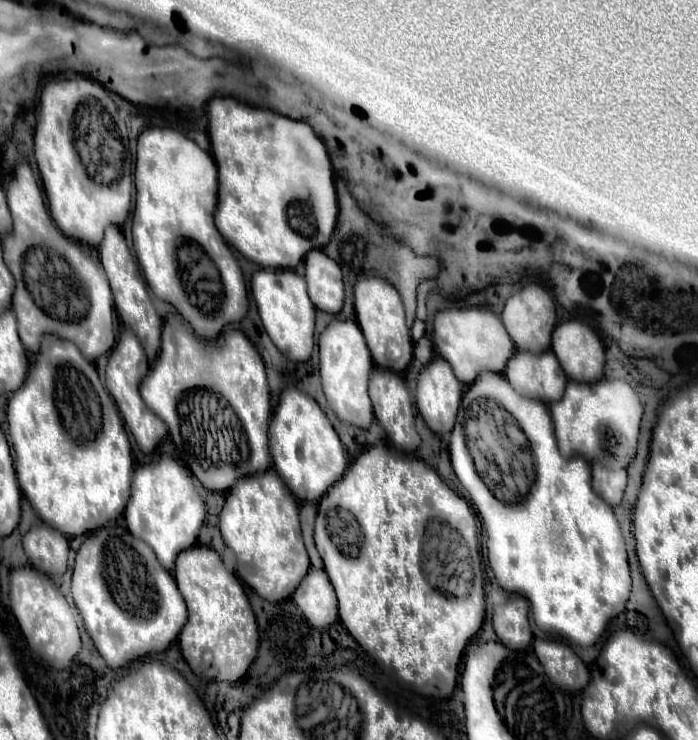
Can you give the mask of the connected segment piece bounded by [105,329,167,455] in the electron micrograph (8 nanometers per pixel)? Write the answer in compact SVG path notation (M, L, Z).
M123 329L119 335L119 341L113 347L113 353L109 355L109 363L105 367L105 387L111 393L111 397L115 399L115 405L119 409L119 413L123 415L123 421L125 421L127 429L131 431L137 447L145 455L153 453L167 435L165 423L143 403L143 399L139 395L139 385L141 385L141 379L147 375L147 371L149 371L149 363L147 363L147 357L143 353L139 339L131 331Z

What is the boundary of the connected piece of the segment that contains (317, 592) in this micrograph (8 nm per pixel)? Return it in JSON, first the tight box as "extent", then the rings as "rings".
{"extent":[293,569,337,629],"rings":[[[309,569],[305,581],[295,589],[293,601],[311,627],[323,629],[337,621],[337,597],[323,569]]]}

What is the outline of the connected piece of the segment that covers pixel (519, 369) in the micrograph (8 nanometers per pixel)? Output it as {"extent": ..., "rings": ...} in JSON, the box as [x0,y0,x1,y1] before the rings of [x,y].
{"extent":[505,351,567,405],"rings":[[[553,351],[541,353],[541,357],[533,357],[533,353],[515,353],[513,361],[509,361],[509,369],[505,369],[505,377],[519,395],[547,405],[559,401],[567,385],[567,377],[561,365],[557,365]]]}

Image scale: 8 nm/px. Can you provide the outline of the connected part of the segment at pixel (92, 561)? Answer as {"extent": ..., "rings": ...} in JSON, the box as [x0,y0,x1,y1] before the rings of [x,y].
{"extent":[71,525,187,669],"rings":[[[107,525],[105,529],[91,535],[77,551],[71,581],[71,595],[79,615],[83,617],[85,631],[111,669],[123,667],[149,653],[163,653],[177,639],[187,621],[185,601],[173,577],[165,573],[165,569],[161,569],[161,565],[153,557],[153,551],[133,551],[129,541],[131,535],[123,525]]]}

